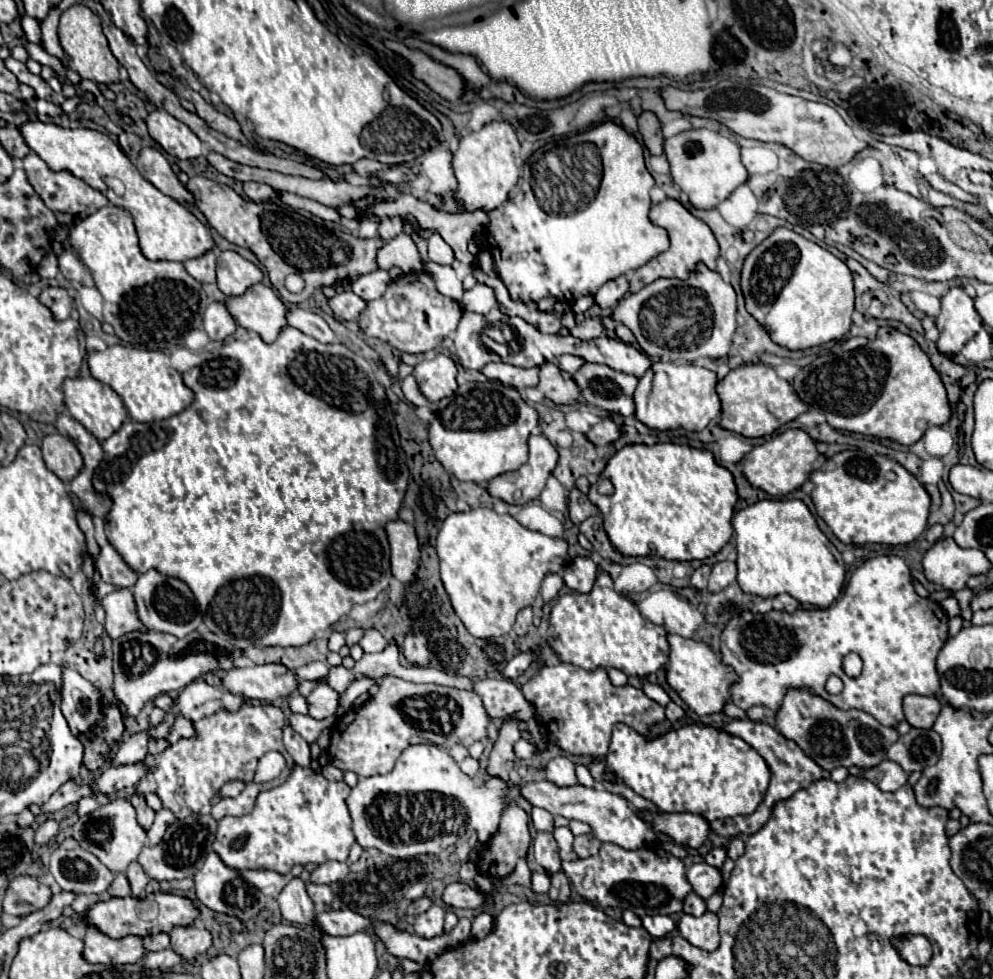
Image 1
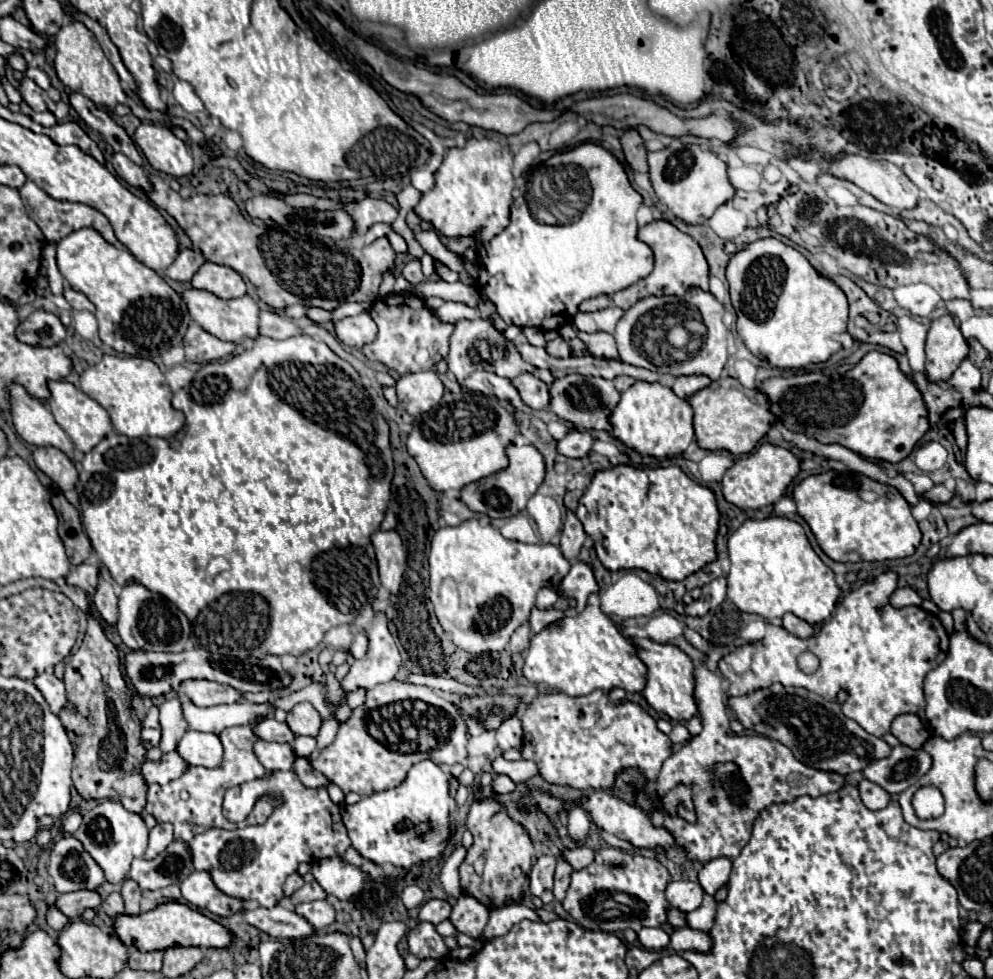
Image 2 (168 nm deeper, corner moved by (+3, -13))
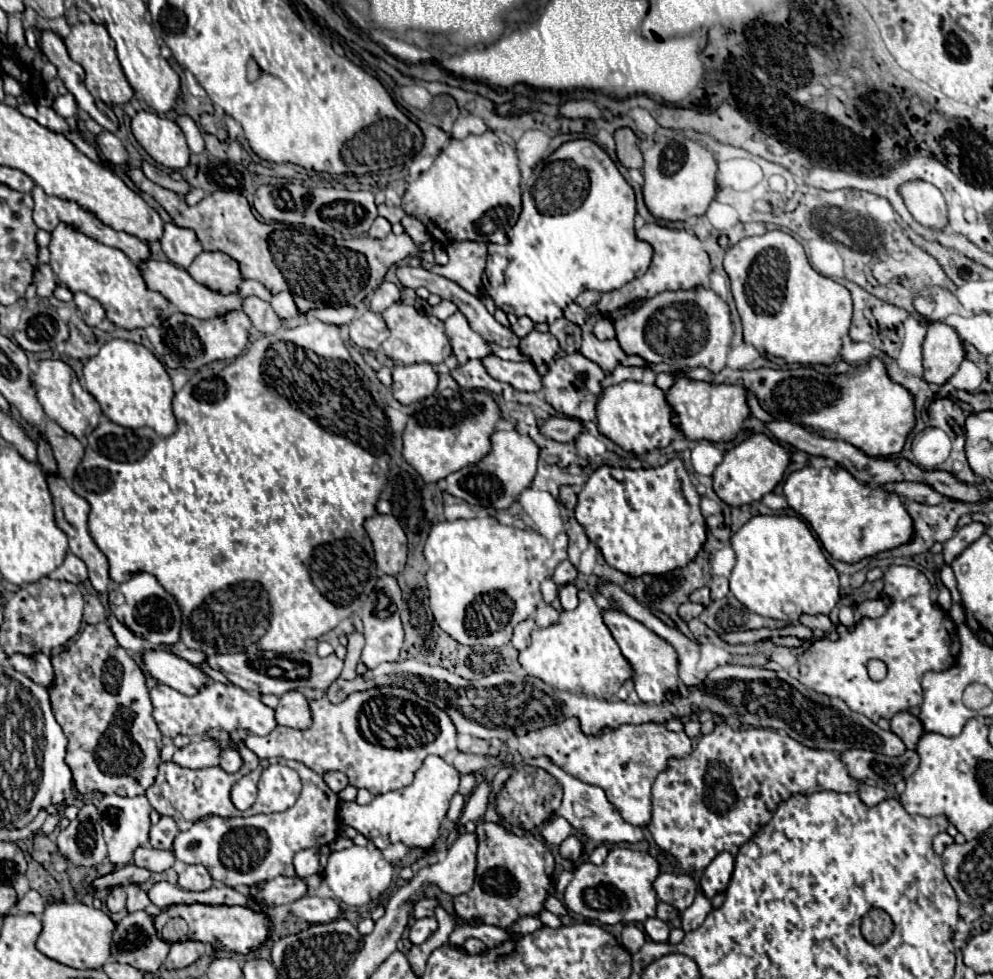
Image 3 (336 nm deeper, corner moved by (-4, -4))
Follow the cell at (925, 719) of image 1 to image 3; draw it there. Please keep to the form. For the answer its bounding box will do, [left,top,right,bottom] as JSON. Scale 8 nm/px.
[891,711,923,749]

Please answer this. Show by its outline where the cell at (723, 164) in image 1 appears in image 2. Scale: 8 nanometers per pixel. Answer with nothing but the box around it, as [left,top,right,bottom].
[648,144,736,224]

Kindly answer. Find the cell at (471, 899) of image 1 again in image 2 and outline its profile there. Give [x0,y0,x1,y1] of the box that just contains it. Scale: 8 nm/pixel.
[420,900,452,924]

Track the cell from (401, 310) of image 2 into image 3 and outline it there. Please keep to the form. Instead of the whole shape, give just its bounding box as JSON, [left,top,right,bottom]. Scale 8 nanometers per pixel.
[381,303,451,365]

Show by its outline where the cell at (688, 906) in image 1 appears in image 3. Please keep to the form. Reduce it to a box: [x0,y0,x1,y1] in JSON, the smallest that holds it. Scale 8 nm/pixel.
[655,903,681,921]

